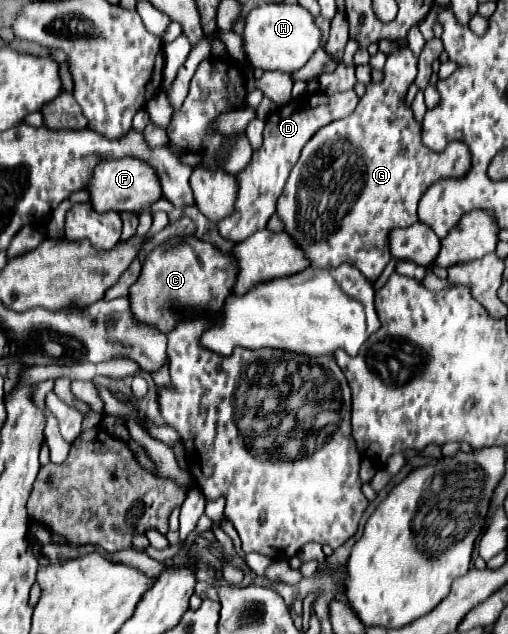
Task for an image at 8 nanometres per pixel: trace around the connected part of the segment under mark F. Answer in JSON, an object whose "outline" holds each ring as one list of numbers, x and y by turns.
{"outline":[[106,159,104,163,96,165,96,171,92,171,92,179,88,181,86,191,90,193,90,205,94,211,138,211,148,209,152,203,156,203,162,197,162,189,158,183,156,171,138,159]]}

